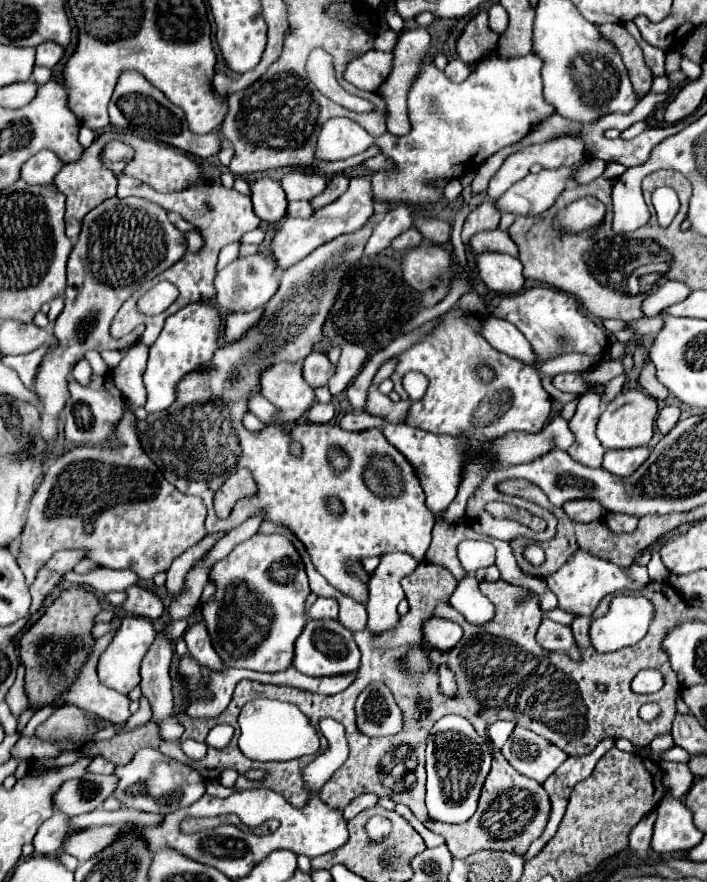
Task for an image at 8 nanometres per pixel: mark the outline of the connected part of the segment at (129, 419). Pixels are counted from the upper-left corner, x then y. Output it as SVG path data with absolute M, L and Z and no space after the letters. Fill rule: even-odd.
M125 413L117 427L117 439L123 443L121 449L97 449L97 447L75 447L65 455L57 457L45 471L43 483L31 497L27 507L27 521L21 535L19 567L31 585L41 565L53 555L53 551L65 547L85 547L89 557L109 569L133 569L139 579L153 579L157 573L167 571L175 557L197 545L205 533L205 503L199 497L177 491L155 463L143 451L137 437L137 417Z

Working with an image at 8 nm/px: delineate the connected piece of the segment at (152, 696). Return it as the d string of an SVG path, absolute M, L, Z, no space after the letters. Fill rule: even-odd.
M157 633L157 639L153 641L153 647L149 649L149 655L145 655L145 659L141 663L141 689L153 709L151 721L159 725L159 737L165 741L177 741L177 739L181 739L181 735L185 731L185 727L177 719L173 683L171 683L171 675L169 675L169 665L171 665L171 655L173 655L171 649L173 649L173 645L169 641L165 641L161 633Z

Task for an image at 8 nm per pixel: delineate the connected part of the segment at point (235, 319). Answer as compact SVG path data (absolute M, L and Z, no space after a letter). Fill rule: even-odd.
M261 309L251 311L251 313L227 313L227 323L225 323L225 341L239 339L253 323L261 319Z

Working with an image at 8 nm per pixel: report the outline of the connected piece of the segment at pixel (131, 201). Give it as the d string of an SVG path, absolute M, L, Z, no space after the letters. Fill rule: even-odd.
M111 197L85 215L79 241L67 261L65 309L57 317L53 329L59 345L45 355L45 363L41 363L37 383L33 385L33 391L41 395L43 403L41 427L37 429L37 435L41 435L47 445L57 437L57 419L69 397L69 371L85 357L85 351L125 351L141 339L145 331L143 325L121 339L113 339L109 335L109 325L121 303L139 289L141 281L149 281L157 273L163 273L167 267L177 263L185 251L185 235L169 221L167 211L151 201L139 197ZM95 275L99 275L99 279Z

